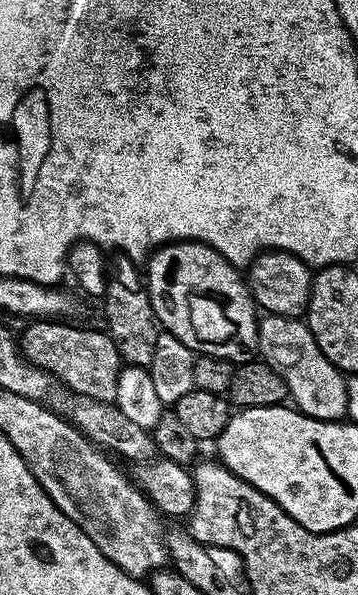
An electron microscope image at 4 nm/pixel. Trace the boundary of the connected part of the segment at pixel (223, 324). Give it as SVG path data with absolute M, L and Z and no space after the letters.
M173 242L168 246L161 246L150 255L148 265L150 268L146 272L144 289L152 300L158 325L165 333L176 336L180 344L188 344L188 348L198 356L223 358L235 364L249 362L255 357L260 314L247 279L238 275L241 274L239 267L224 260L220 252L202 242Z

